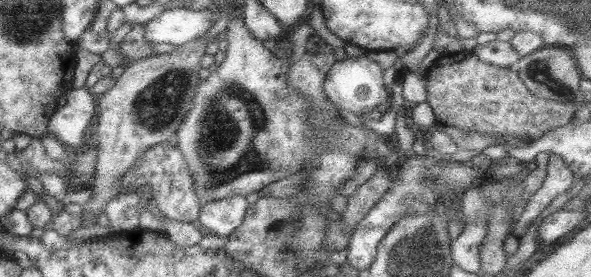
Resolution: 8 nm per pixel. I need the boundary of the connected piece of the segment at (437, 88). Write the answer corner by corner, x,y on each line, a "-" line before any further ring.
463,52
437,58
428,68
428,73
429,79
425,82
425,101
431,107
435,122
454,126
462,131
473,130
490,137
501,135
505,136
506,142
511,142
514,137
535,141
541,134
550,129
568,125
575,111
572,103
557,103
556,101
552,102
534,97
516,76
516,71
513,68
486,64
480,59

